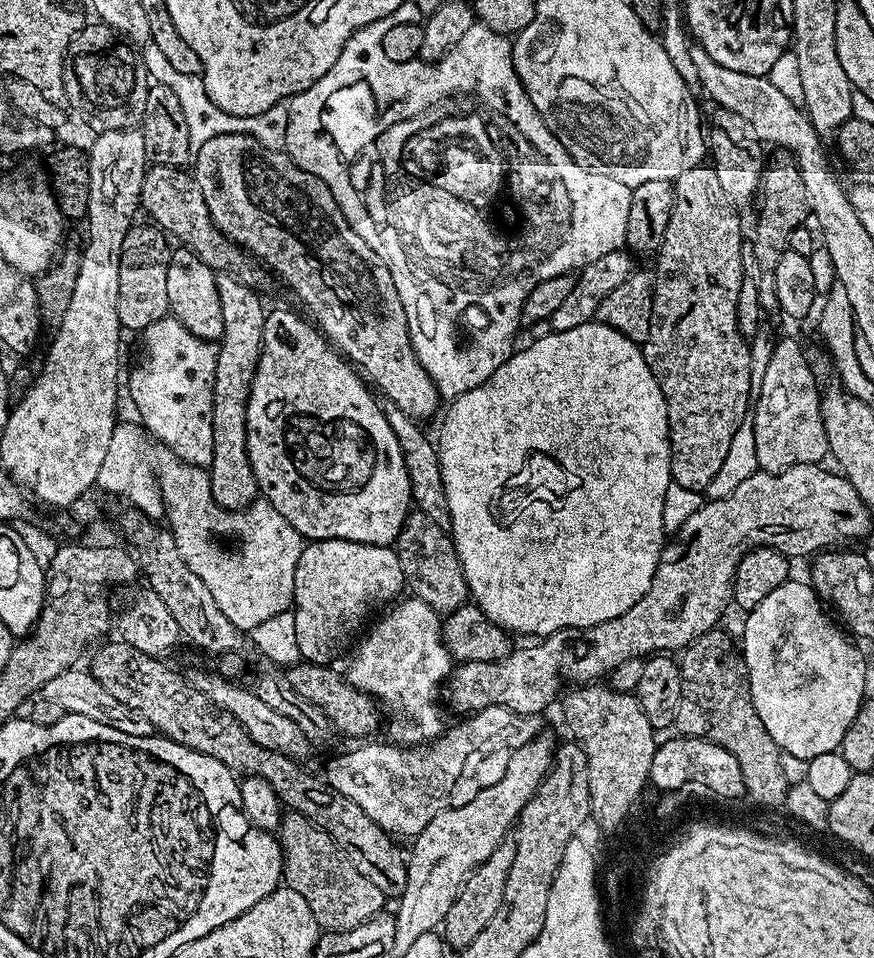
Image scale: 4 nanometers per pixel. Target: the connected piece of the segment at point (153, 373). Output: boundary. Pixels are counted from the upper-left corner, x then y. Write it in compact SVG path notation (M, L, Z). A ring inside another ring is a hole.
M171 314L144 329L142 339L144 358L126 376L126 394L128 392L140 416L139 421L151 437L154 435L163 443L163 447L175 453L180 460L206 468L213 460L213 384L219 345L190 334Z

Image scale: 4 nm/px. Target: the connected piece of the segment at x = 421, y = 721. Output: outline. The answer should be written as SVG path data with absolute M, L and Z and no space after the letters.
M407 599L392 606L397 608L389 607L385 616L363 633L364 641L357 646L346 671L349 684L378 702L386 717L386 728L388 724L387 739L401 746L425 745L445 731L446 723L436 699L441 699L442 685L454 667L444 644L441 617L426 602Z

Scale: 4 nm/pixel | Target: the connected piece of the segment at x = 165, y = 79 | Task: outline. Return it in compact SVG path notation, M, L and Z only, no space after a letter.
M151 42L143 45L142 55L149 77L155 83L170 86L170 90L174 90L174 95L177 96L183 113L186 114L186 126L190 130L190 142L193 149L200 148L202 142L210 142L210 138L218 138L218 134L241 132L254 137L258 142L262 142L262 146L266 146L270 150L285 151L286 126L288 125L287 103L270 106L270 110L262 110L262 114L235 116L214 106L214 102L210 102L210 98L206 94L203 76L181 74L180 71L174 70L174 66L163 56L162 50L158 50L158 46L154 46Z

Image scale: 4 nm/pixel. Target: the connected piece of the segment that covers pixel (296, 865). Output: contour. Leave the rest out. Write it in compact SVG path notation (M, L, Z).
M291 810L285 811L278 829L278 839L280 850L284 853L283 883L306 898L306 906L310 906L310 914L314 914L321 929L330 932L354 930L354 926L366 922L383 909L380 907L386 904L386 897L382 890L378 890L370 878L362 878L337 844L305 816Z

